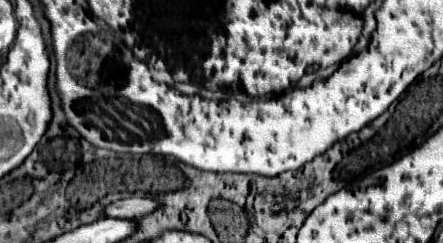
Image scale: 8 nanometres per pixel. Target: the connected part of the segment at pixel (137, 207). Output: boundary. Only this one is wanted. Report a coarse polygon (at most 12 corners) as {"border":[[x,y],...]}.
{"border":[[151,196],[109,204],[103,216],[139,220],[157,208]]}

